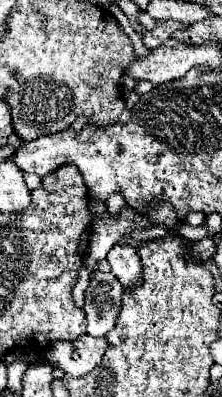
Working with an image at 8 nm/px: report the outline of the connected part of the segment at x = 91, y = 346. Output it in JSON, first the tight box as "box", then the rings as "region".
{"box":[45,335,107,377],"region":[[[81,335],[75,341],[53,343],[45,359],[63,369],[71,377],[83,377],[101,363],[105,349],[107,341],[103,337],[95,339],[91,335]]]}

